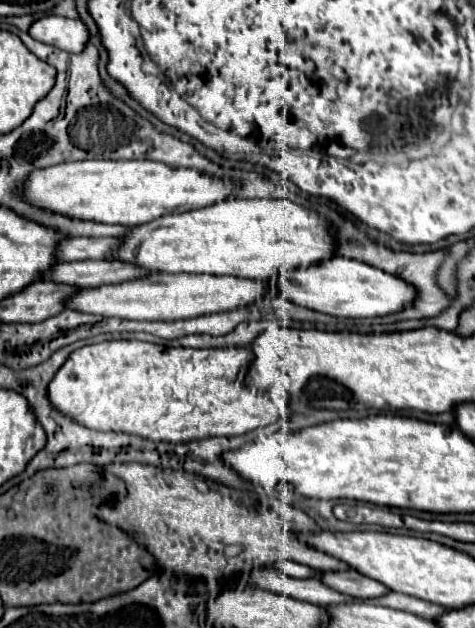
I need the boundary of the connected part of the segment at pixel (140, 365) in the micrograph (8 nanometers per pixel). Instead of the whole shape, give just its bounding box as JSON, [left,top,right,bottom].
[49,341,291,443]

